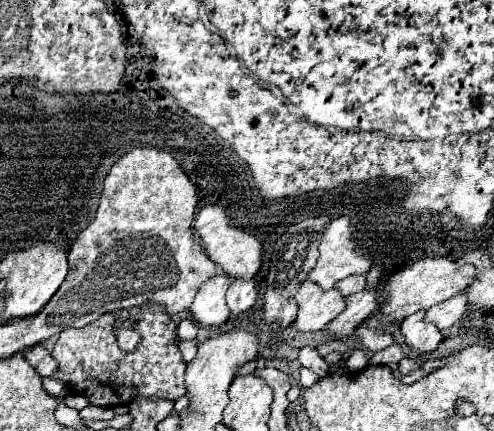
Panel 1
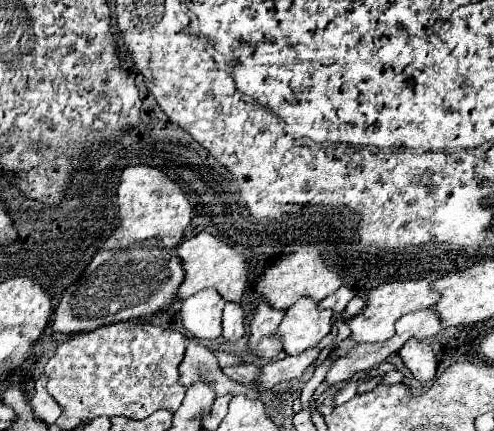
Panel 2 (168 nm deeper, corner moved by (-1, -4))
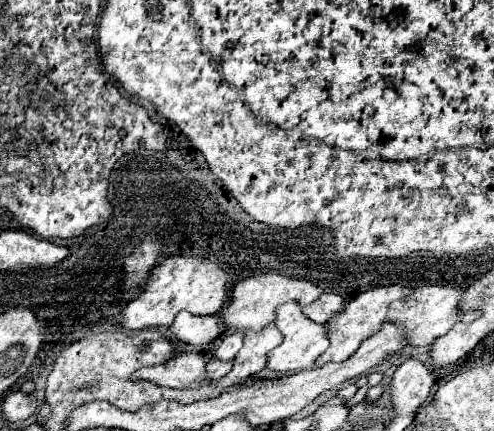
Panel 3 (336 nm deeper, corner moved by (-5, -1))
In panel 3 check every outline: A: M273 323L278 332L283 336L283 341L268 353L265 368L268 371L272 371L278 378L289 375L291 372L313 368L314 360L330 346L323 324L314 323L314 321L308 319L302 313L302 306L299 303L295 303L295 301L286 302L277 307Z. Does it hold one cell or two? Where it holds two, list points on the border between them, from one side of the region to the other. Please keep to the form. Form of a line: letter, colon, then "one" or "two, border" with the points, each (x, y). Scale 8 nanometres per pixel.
A: one

